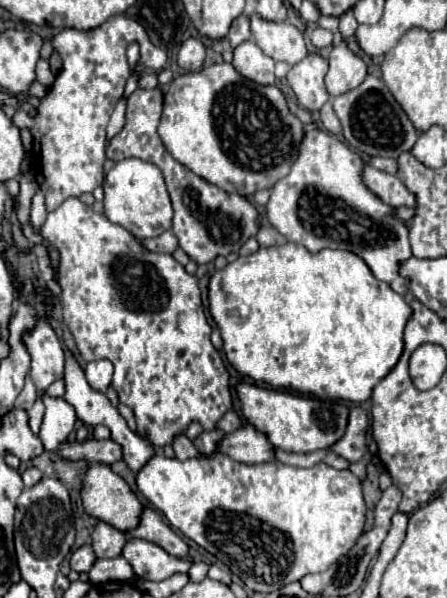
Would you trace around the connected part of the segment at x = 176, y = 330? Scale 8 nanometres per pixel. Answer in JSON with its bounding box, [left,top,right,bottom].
[41,198,233,448]

